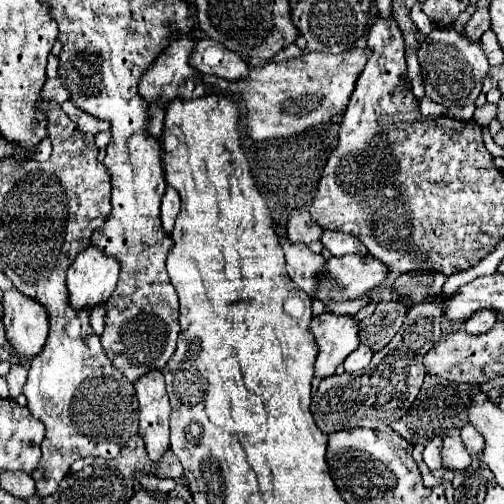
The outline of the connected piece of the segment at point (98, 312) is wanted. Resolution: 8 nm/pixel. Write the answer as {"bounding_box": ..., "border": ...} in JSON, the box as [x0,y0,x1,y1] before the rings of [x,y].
{"bounding_box":[89,309,105,335],"border":[[[95,309],[95,311],[91,313],[91,317],[89,317],[89,323],[91,323],[91,327],[93,327],[93,331],[95,331],[97,335],[101,335],[101,333],[103,333],[103,327],[105,327],[103,315],[105,315],[105,309]]]}

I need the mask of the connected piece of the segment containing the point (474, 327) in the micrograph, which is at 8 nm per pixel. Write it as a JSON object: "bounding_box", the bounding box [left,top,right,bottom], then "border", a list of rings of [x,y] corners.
{"bounding_box":[465,309,497,333],"border":[[[479,309],[477,313],[473,313],[473,317],[469,317],[469,321],[465,321],[465,331],[485,333],[495,325],[495,321],[497,321],[497,313],[493,313],[493,309]]]}

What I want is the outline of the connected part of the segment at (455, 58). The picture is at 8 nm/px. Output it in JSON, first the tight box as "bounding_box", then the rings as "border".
{"bounding_box":[417,27,491,107],"border":[[[435,27],[429,35],[425,35],[425,43],[421,43],[417,57],[421,63],[421,75],[427,97],[447,107],[473,105],[491,69],[481,43],[463,37],[453,27]]]}

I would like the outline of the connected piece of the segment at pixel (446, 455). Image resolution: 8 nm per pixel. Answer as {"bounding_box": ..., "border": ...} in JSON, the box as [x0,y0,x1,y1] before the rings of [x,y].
{"bounding_box":[441,429,471,471],"border":[[[451,429],[445,435],[443,449],[441,449],[441,463],[443,463],[443,469],[449,469],[449,471],[463,471],[471,465],[471,455],[463,447],[459,429]]]}

